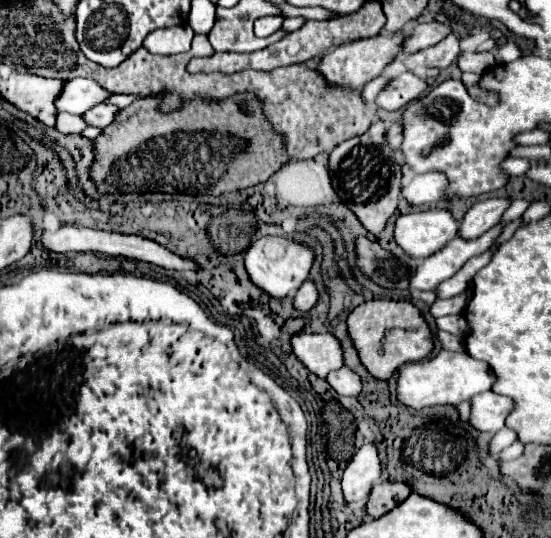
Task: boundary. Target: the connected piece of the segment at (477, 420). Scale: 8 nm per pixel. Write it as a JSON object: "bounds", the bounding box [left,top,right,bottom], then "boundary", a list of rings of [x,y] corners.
{"bounds":[470,392,512,432],"boundary":[[[482,392],[470,398],[470,426],[478,432],[498,432],[512,412],[512,400],[494,392]]]}

